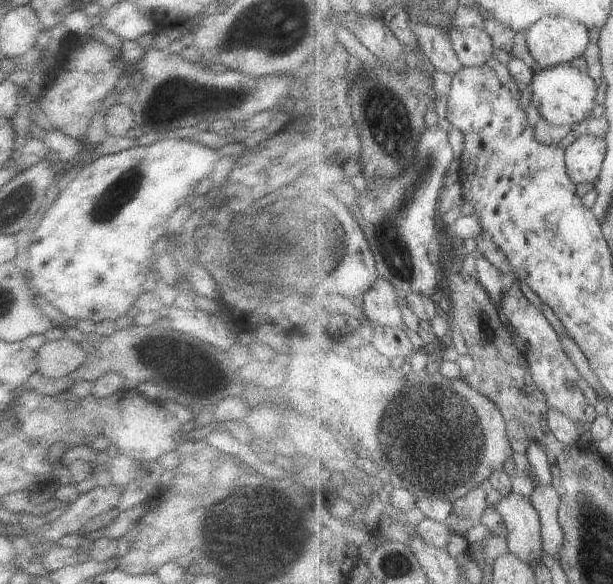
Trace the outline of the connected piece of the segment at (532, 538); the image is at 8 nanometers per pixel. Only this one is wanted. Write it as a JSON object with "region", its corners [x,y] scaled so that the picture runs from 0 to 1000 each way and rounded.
{"region":[[[855,837],[835,841],[808,866],[821,884],[829,909],[829,943],[873,971],[881,962],[887,937],[881,882],[863,842]]]}

